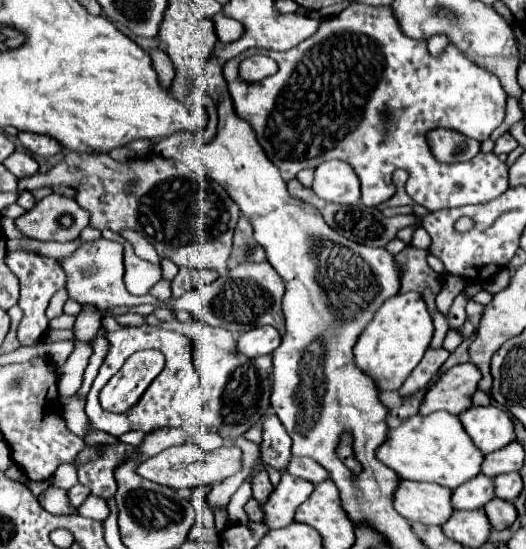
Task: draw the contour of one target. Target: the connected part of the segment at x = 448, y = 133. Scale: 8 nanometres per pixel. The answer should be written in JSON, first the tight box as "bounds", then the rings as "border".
{"bounds":[428,127,480,163],"border":[[[442,127],[428,131],[428,145],[432,147],[434,157],[442,163],[470,161],[480,151],[480,141]]]}

